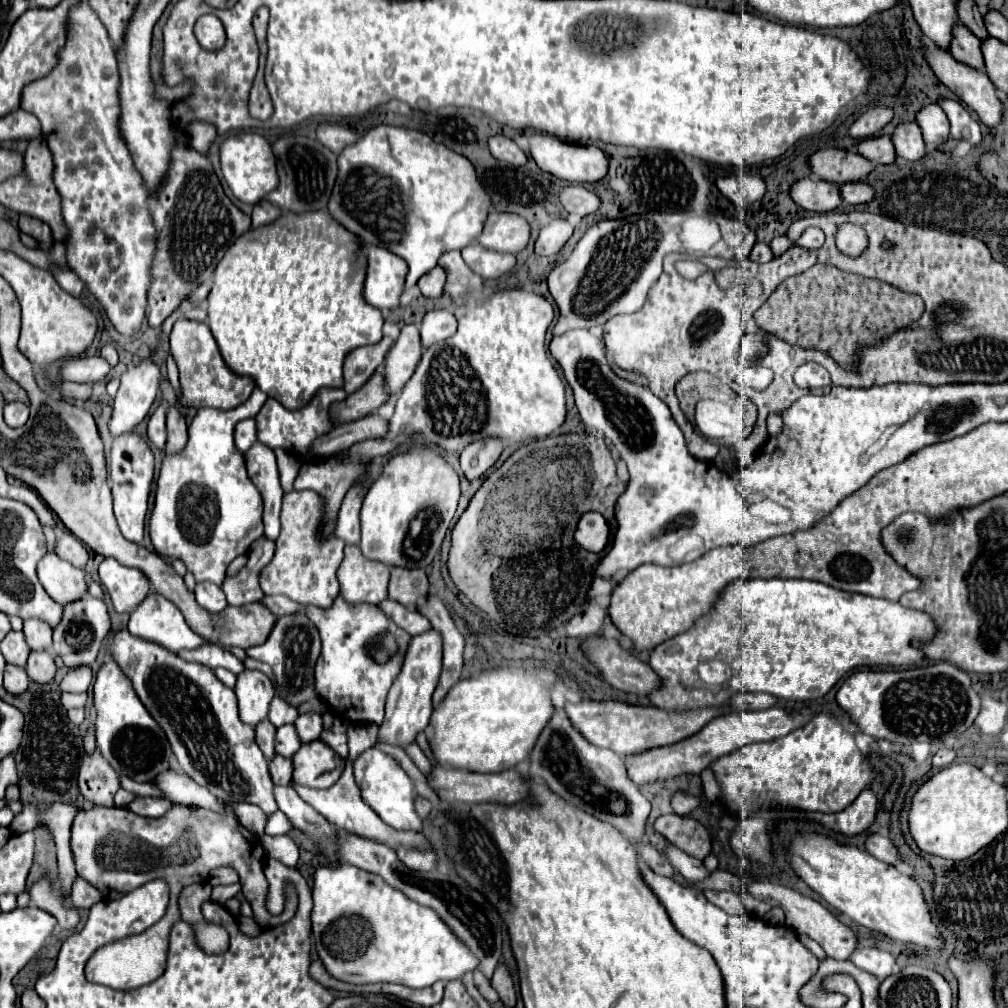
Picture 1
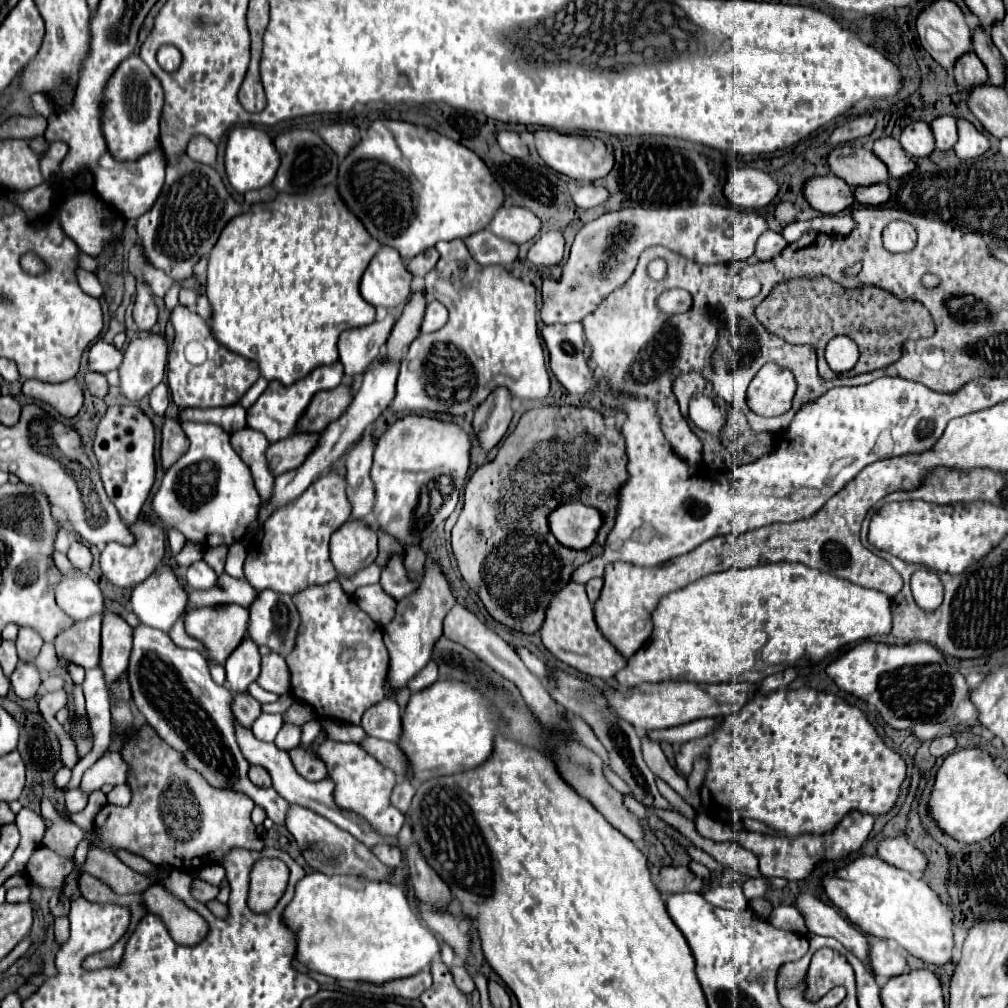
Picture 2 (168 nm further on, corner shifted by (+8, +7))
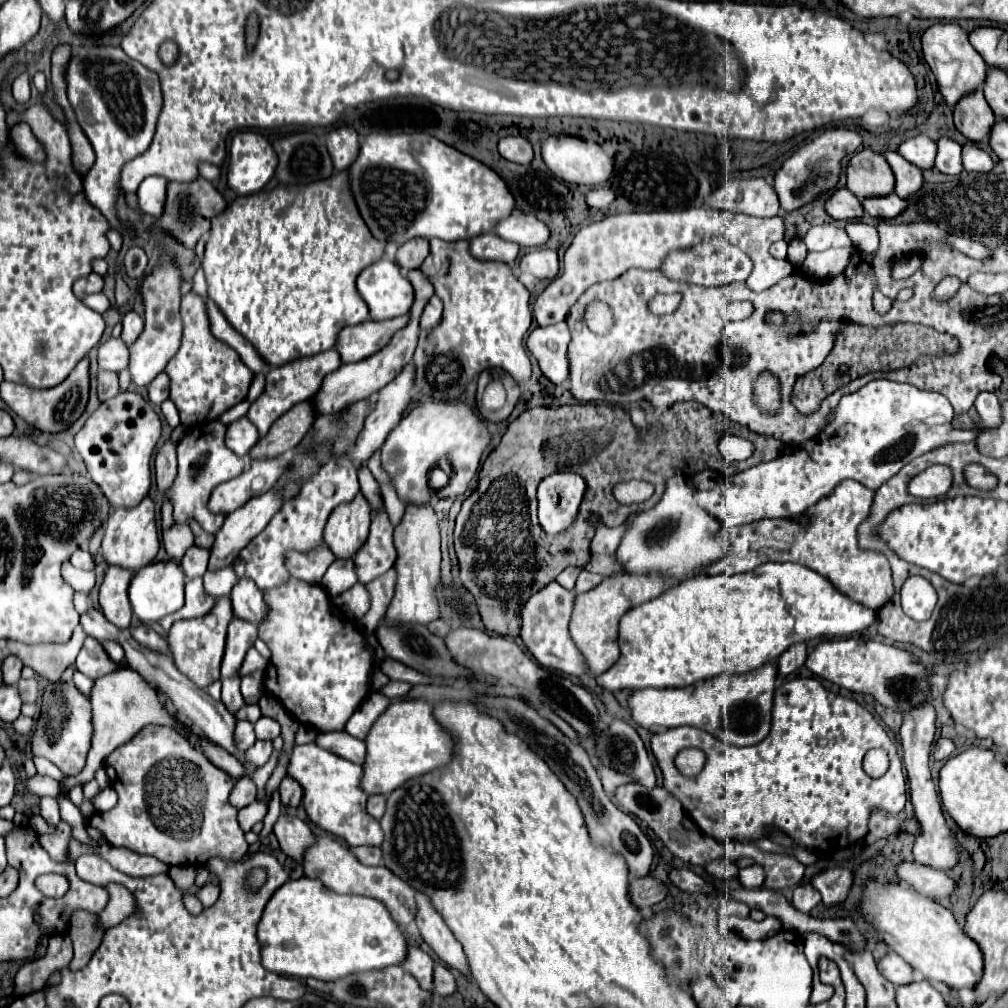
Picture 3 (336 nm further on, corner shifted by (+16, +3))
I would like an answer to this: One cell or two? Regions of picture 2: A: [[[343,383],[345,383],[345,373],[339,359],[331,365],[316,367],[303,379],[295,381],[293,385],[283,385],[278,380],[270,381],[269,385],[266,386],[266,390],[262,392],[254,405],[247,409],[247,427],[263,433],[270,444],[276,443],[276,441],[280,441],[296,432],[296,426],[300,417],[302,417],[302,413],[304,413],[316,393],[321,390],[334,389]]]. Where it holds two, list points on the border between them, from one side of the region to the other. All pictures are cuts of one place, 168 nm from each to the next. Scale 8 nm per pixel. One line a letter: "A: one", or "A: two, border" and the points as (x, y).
A: one

